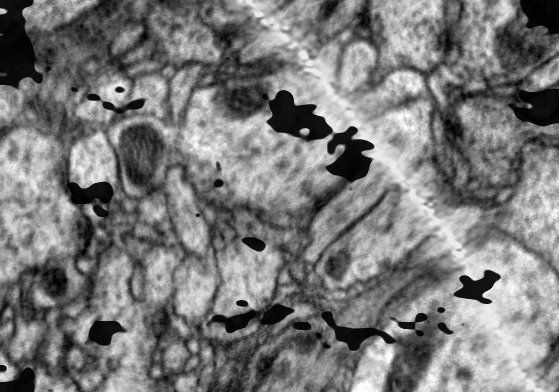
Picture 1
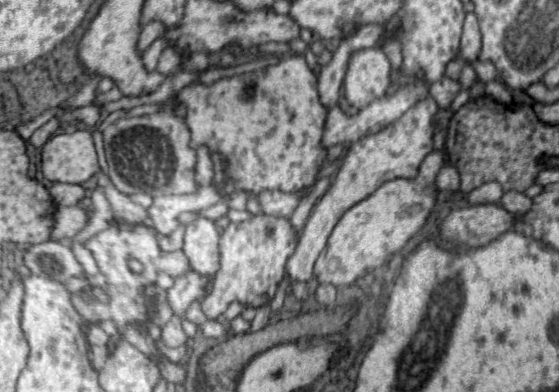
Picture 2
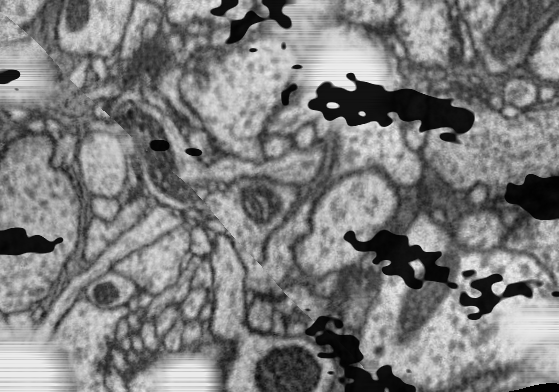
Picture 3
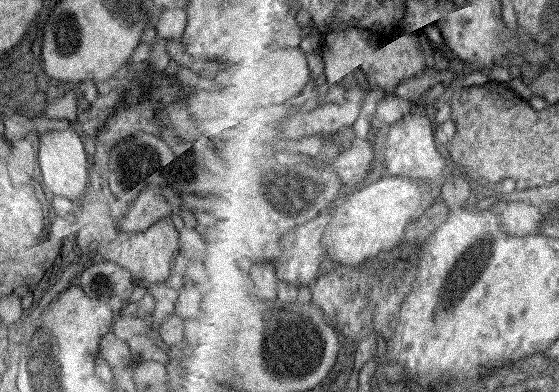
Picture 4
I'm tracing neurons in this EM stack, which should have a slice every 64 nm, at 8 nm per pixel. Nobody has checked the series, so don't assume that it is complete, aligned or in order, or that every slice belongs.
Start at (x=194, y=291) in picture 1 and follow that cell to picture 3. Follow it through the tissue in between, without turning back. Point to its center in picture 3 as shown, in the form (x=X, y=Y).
(x=192, y=306)

